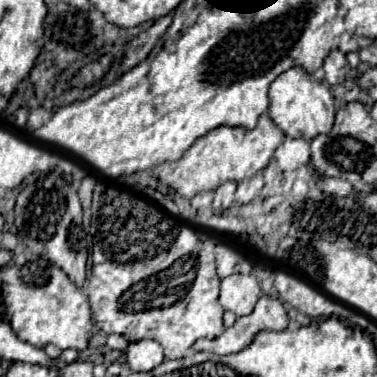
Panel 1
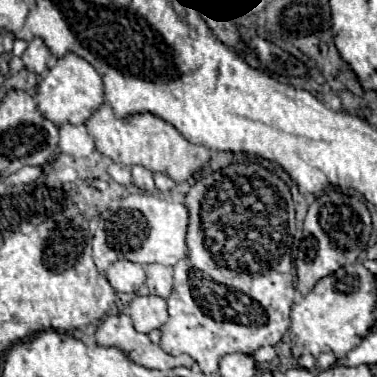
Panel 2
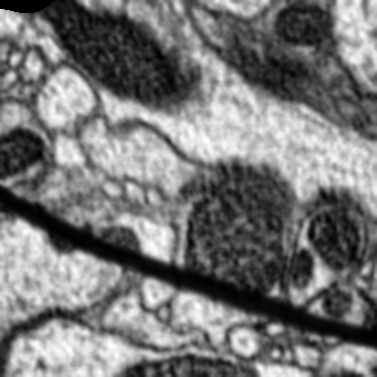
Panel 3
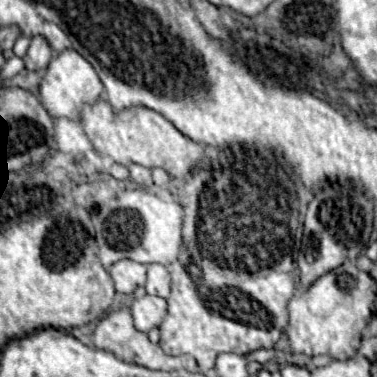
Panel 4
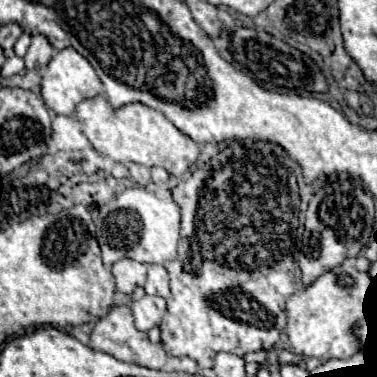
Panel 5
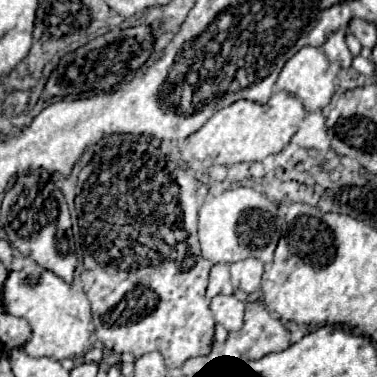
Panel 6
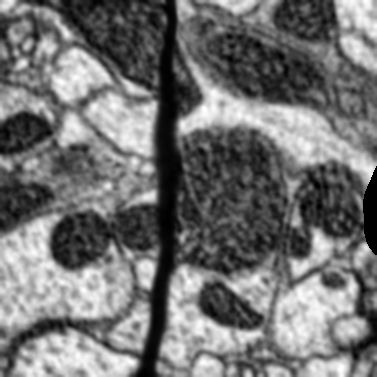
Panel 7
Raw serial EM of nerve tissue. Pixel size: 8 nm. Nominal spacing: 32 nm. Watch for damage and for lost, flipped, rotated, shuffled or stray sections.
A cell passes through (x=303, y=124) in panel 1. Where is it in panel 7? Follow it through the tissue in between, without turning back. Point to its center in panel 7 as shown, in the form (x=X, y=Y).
(x=77, y=73)

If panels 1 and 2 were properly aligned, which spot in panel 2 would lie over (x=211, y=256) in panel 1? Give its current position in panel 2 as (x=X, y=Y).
(x=176, y=276)

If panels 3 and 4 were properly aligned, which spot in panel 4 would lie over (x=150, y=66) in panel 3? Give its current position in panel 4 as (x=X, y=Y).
(x=156, y=52)

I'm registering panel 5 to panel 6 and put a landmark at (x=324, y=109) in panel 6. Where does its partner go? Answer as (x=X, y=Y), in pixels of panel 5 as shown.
(x=52, y=109)

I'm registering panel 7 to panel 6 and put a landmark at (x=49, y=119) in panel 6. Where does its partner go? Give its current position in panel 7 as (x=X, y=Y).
(x=313, y=119)

